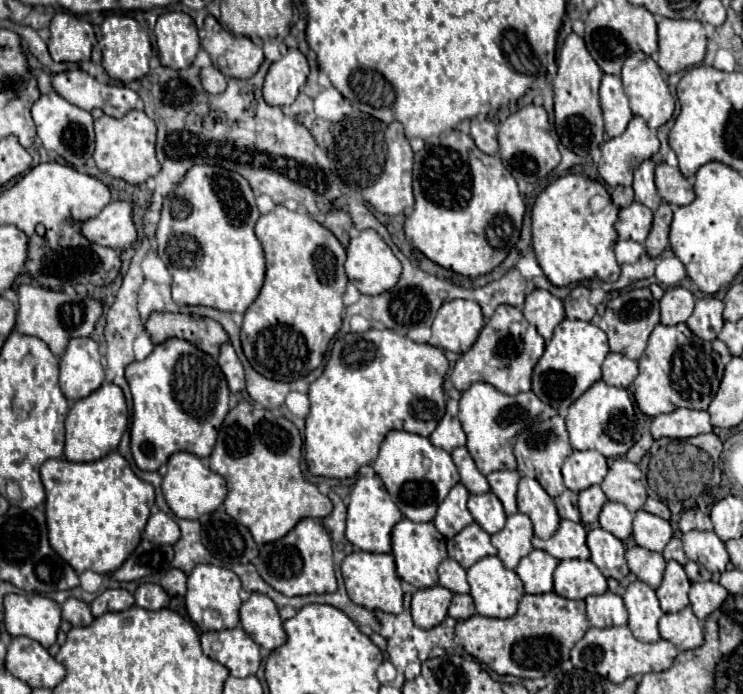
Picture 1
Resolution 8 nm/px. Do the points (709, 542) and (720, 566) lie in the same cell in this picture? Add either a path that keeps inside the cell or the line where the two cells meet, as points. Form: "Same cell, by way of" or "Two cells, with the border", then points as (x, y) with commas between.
Same cell, by way of (721, 551)

